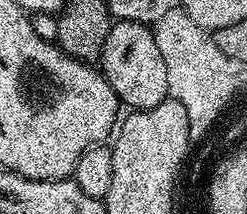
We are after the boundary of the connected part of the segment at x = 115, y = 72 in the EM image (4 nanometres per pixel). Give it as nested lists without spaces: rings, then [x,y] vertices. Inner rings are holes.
[[[129,19],[114,22],[107,33],[107,41],[101,50],[99,70],[106,81],[115,89],[118,100],[126,103],[126,108],[146,111],[159,105],[167,98],[167,68],[163,54],[156,44],[154,28],[143,23],[133,23]]]

